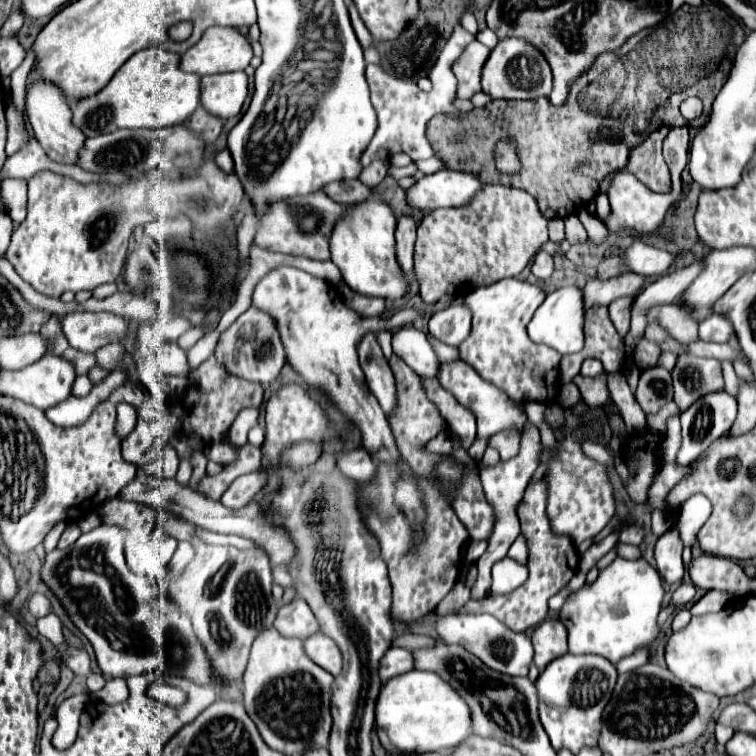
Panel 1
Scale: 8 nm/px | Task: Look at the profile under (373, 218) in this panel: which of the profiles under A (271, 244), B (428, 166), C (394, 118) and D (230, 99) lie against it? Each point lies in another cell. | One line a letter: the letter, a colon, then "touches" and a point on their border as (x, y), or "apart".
A: touches (332, 231)
B: apart
C: apart
D: apart

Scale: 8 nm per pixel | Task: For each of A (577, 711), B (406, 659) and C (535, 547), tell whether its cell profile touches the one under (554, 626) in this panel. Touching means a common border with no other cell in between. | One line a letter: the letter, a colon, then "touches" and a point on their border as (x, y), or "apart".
A: touches (553, 660)
B: apart
C: touches (537, 624)

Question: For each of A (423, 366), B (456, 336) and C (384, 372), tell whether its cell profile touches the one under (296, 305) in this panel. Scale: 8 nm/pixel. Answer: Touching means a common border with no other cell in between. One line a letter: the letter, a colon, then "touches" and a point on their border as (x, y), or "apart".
A: touches (411, 325)
B: touches (441, 310)
C: touches (364, 374)

